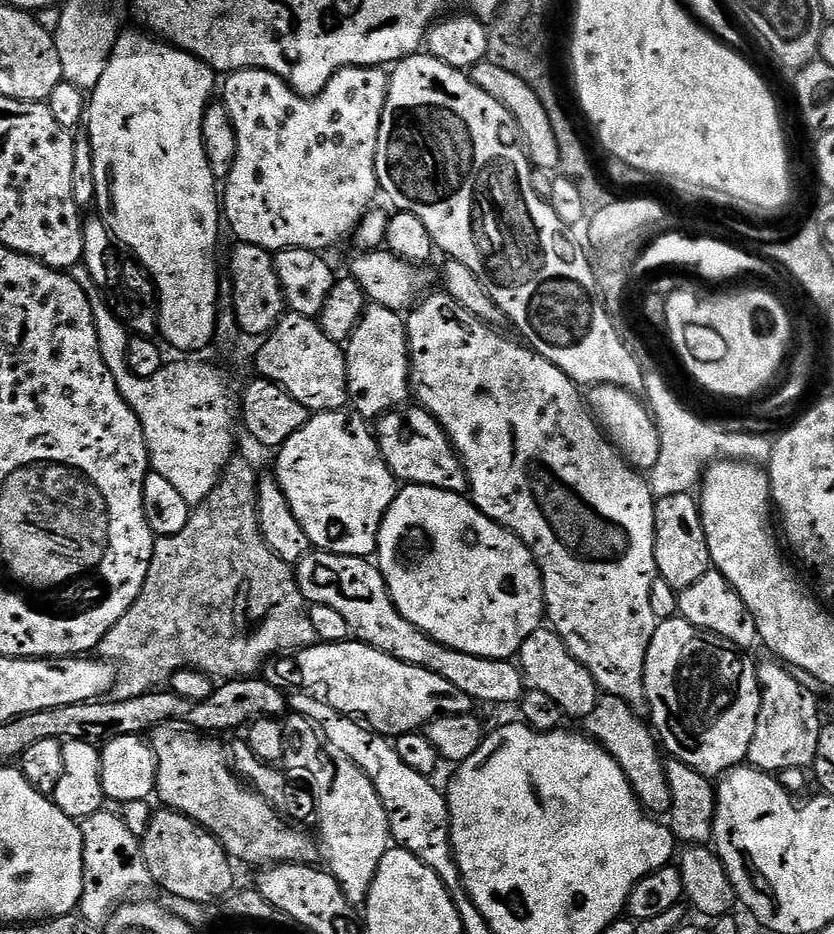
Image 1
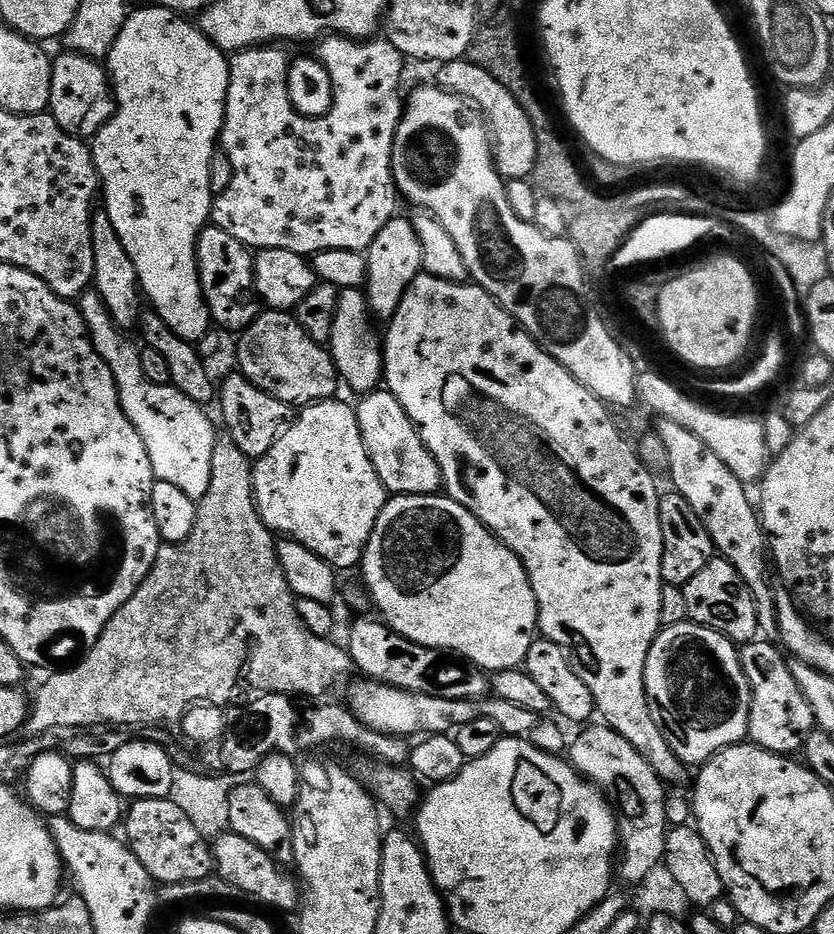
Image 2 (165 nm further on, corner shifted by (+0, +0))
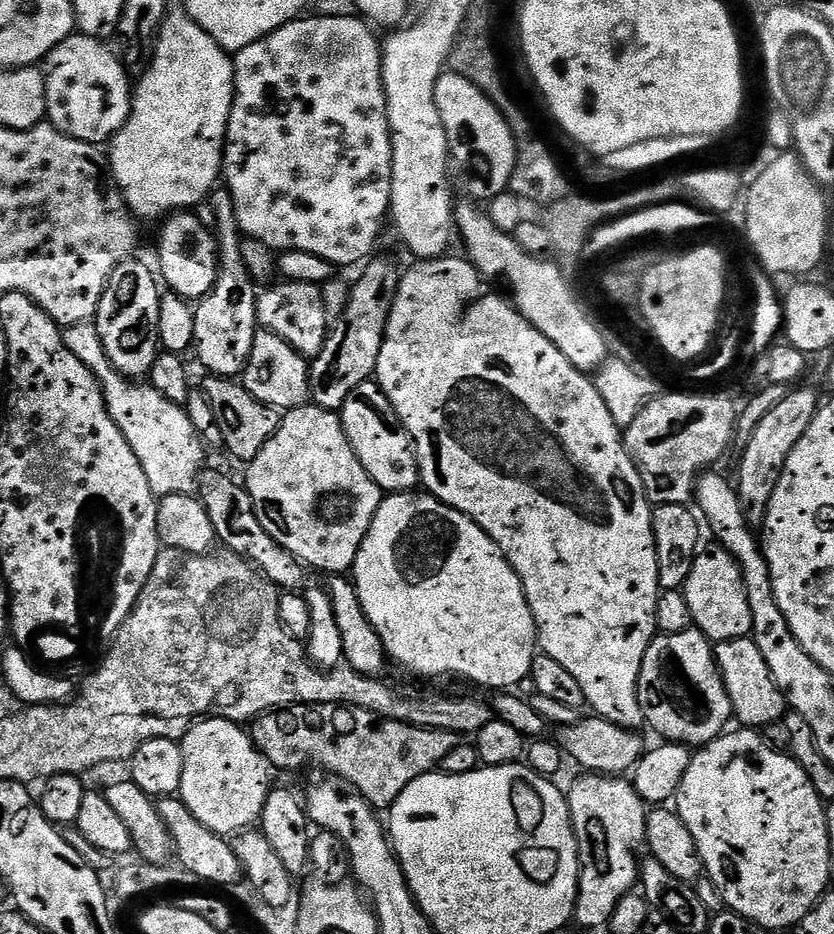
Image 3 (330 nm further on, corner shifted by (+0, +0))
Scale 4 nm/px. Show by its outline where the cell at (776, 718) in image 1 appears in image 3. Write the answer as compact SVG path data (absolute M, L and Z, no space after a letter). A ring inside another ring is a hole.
M750 638L743 640L721 640L715 645L716 664L726 686L726 694L730 694L730 706L733 717L741 720L748 730L765 730L771 724L779 725L784 713L789 711L782 690L778 690L778 682L770 674L770 666L766 666L766 658L758 651L758 646Z

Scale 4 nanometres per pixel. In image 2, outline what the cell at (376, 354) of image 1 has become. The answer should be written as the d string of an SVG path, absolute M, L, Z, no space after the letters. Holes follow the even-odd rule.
M342 288L334 314L330 351L339 379L352 392L367 394L381 387L384 379L384 350L381 337L372 333L367 295L359 288Z

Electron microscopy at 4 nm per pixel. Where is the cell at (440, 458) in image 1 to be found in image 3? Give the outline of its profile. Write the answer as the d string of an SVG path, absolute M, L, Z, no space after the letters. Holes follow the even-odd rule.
M375 379L362 382L362 386L354 386L338 415L354 454L358 454L358 462L362 462L366 474L374 478L381 493L410 492L420 484L420 467L416 450L412 447L412 436Z

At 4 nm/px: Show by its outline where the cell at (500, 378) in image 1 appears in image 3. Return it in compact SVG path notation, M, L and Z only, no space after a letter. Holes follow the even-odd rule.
M448 259L421 260L413 263L409 272L401 275L382 350L378 354L374 379L412 436L412 447L416 450L416 461L420 467L420 484L428 487L425 489L446 506L469 516L496 543L498 550L502 550L518 574L536 623L536 638L543 655L554 658L554 662L566 666L566 670L574 674L574 678L582 685L587 707L595 715L623 728L643 729L645 722L642 706L638 702L638 678L642 670L642 658L650 642L658 635L656 603L662 589L658 582L658 554L652 533L653 505L624 446L622 429L614 422L614 418L610 418L610 410L606 410L606 402L602 402L602 394L598 394L595 383L576 369L570 358L566 358L566 354L562 354L562 350L550 342L550 338L534 330L534 326L530 326L530 322L526 322L526 318L522 318L503 295L495 291L488 292L489 285L467 259Z

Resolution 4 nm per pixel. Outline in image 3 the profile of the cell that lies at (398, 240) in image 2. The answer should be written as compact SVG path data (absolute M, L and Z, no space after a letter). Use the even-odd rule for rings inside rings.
M369 259L363 265L364 273L352 284L346 310L342 310L340 317L328 329L322 354L311 357L308 369L310 400L315 407L339 410L346 398L350 398L350 390L354 390L354 386L362 386L362 382L375 377L378 354L382 350L390 310L402 275L394 261L376 259Z

